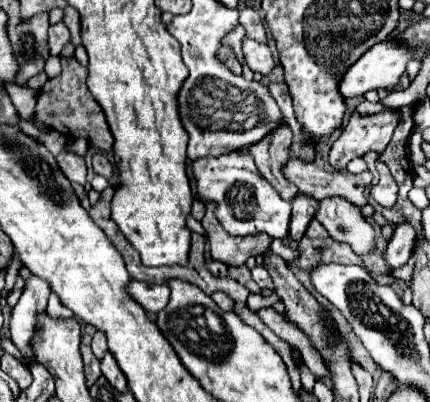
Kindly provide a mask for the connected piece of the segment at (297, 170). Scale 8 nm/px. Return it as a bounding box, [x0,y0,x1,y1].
[284,157,374,207]

